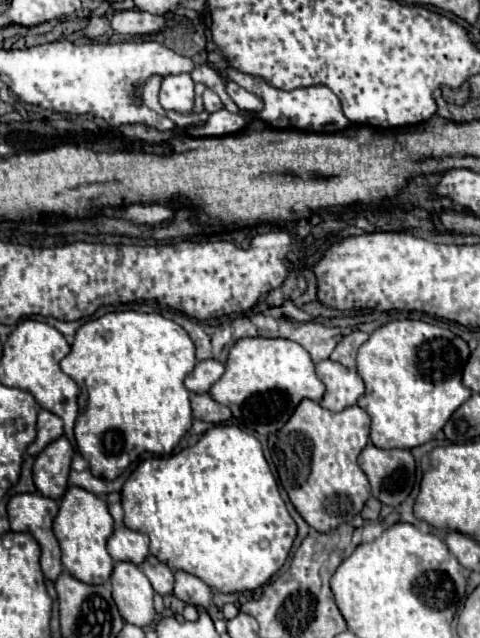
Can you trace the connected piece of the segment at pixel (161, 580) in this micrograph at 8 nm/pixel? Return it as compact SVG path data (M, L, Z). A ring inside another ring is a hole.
M148 555L144 559L142 571L150 579L150 583L152 583L152 587L154 587L156 593L160 593L160 595L170 595L172 593L174 573L162 561L158 561L154 555Z

